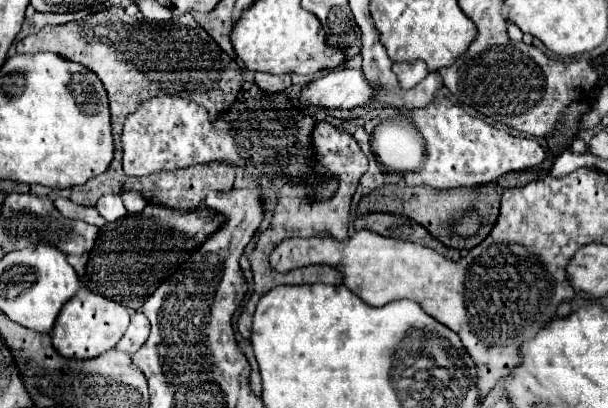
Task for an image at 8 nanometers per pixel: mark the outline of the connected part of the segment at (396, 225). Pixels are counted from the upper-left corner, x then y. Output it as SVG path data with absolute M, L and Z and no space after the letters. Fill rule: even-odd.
M367 213L355 219L355 229L371 229L379 235L385 237L395 237L395 239L405 239L405 241L415 241L423 243L425 247L435 249L437 253L449 257L449 259L459 259L459 251L451 251L443 243L439 243L423 225L417 225L409 217L403 215L393 215L393 213Z

